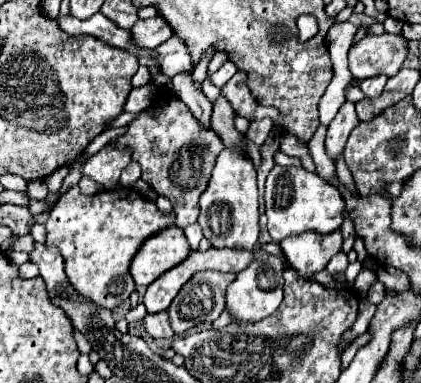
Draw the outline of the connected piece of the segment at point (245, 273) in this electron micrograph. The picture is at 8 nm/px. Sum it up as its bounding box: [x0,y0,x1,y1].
[227,251,285,321]

